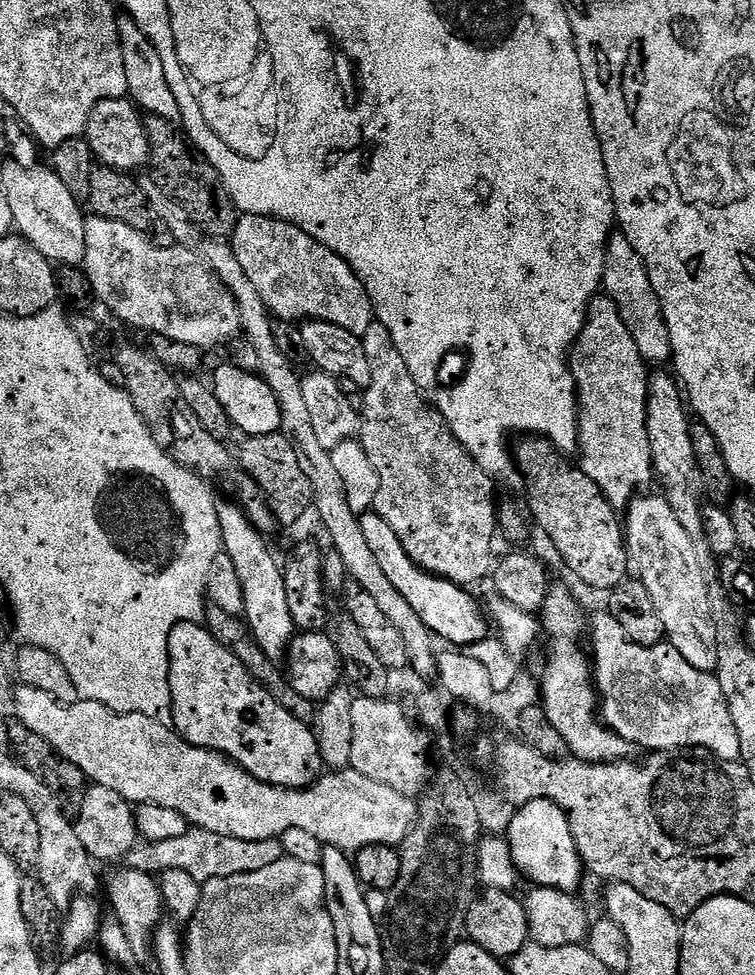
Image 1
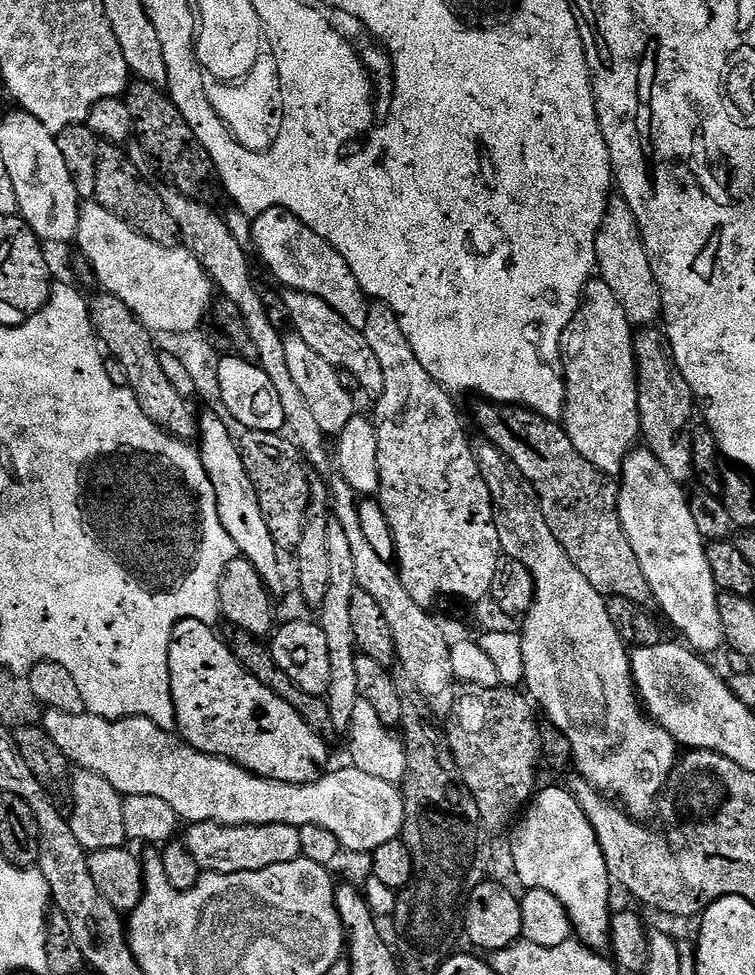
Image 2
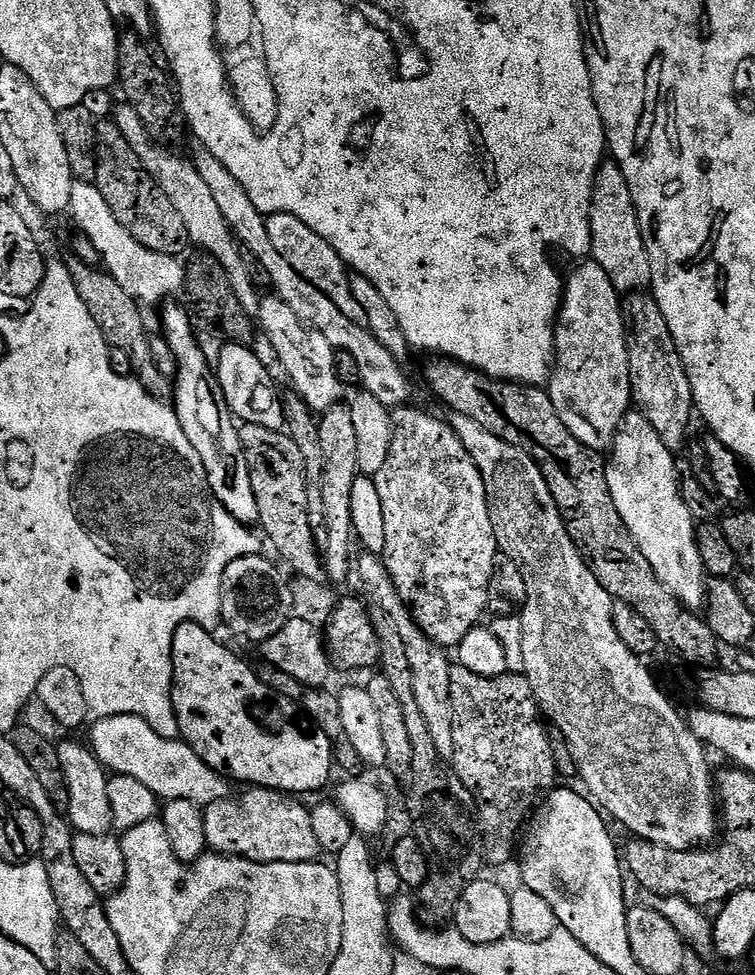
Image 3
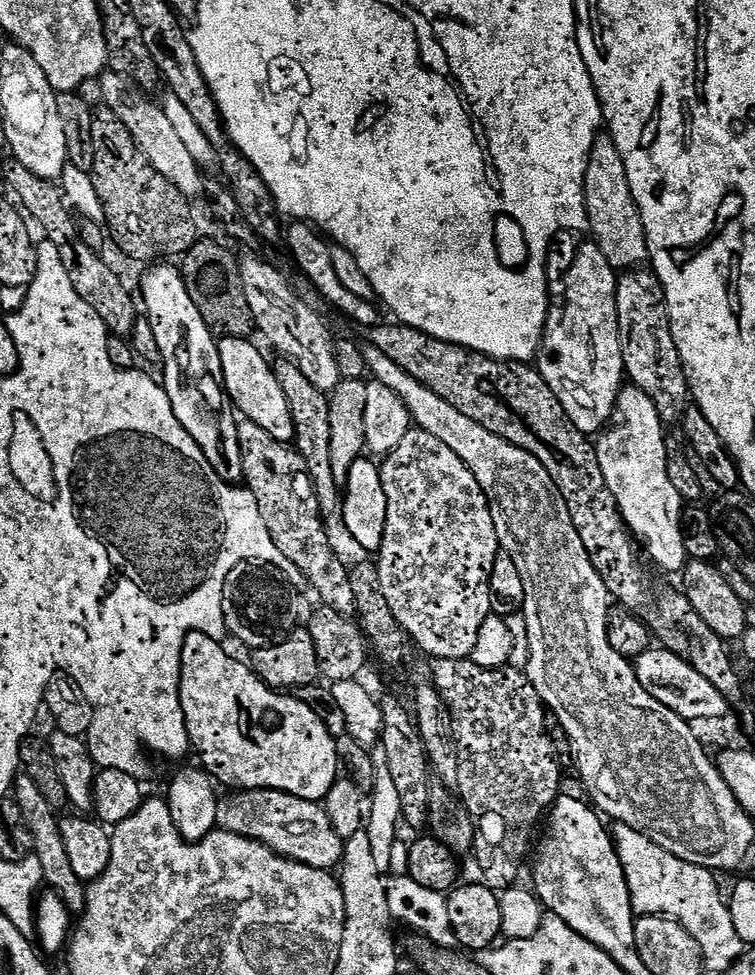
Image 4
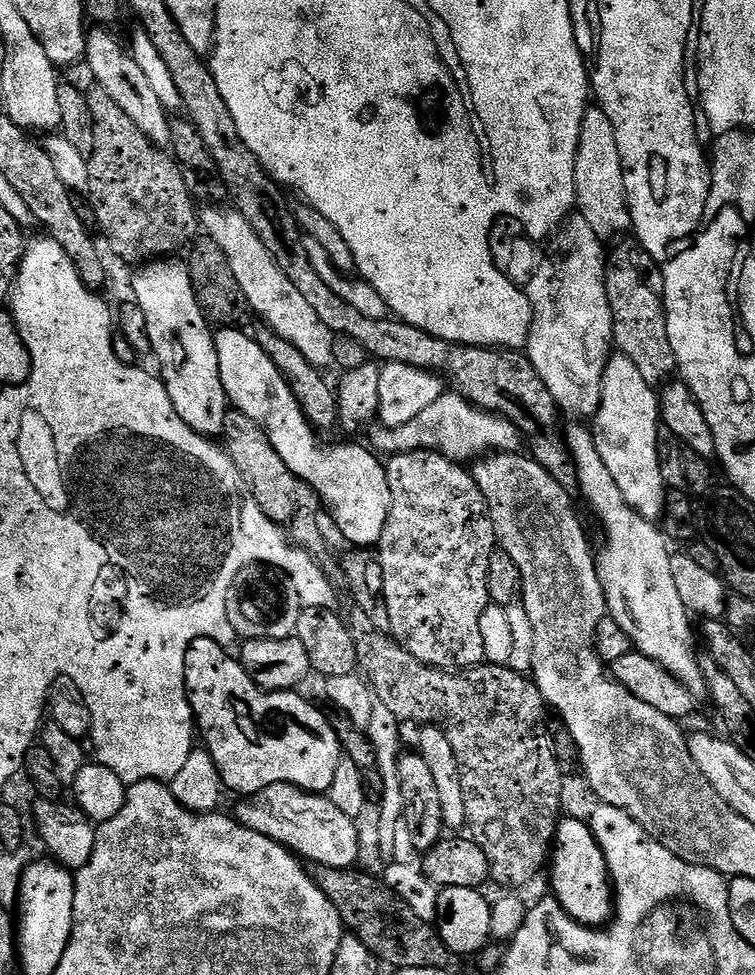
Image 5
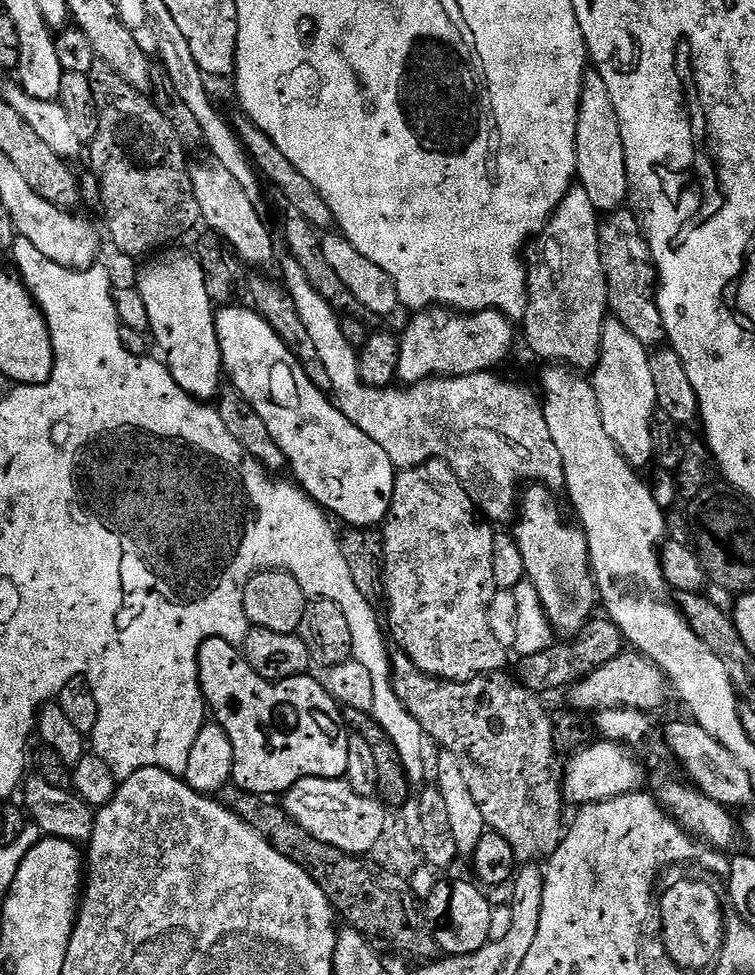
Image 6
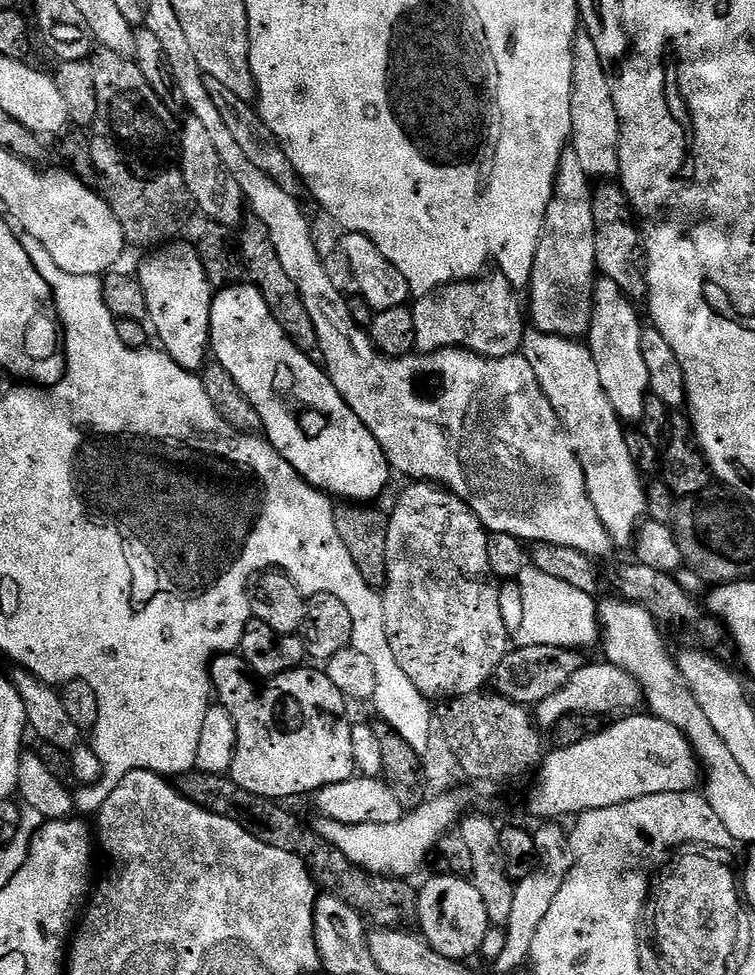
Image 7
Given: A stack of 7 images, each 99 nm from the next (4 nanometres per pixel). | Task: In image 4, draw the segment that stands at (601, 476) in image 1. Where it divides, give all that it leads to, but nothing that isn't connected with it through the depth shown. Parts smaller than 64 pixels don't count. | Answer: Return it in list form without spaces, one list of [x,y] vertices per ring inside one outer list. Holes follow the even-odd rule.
[[[587,242],[576,252],[572,265],[561,274],[560,280],[553,279],[548,294],[548,317],[544,323],[544,335],[540,337],[538,371],[550,386],[554,398],[562,402],[562,410],[585,434],[596,434],[611,421],[612,411],[622,385],[626,380],[622,342],[618,330],[618,306],[616,305],[617,269],[606,262],[606,254],[598,250],[595,242]]]

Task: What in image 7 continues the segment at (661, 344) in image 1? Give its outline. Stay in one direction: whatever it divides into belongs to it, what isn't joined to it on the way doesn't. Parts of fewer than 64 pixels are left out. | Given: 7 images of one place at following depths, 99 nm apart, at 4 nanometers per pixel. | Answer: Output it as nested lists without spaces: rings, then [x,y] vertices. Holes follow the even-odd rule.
[[[577,58],[572,75],[572,139],[571,151],[576,151],[575,163],[586,170],[589,178],[620,175],[620,123],[618,110],[614,110],[614,98],[610,94],[610,82],[606,78],[606,66],[595,58]]]

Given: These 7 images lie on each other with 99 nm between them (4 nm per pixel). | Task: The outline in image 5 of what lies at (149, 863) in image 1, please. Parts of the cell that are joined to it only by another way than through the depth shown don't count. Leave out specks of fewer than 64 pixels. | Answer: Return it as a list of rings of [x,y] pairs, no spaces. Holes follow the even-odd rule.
[[[275,784],[245,795],[241,800],[244,801],[234,811],[235,819],[283,844],[297,857],[313,860],[313,865],[351,868],[357,863],[355,860],[361,859],[357,821],[348,817],[327,795],[305,791],[295,784]]]

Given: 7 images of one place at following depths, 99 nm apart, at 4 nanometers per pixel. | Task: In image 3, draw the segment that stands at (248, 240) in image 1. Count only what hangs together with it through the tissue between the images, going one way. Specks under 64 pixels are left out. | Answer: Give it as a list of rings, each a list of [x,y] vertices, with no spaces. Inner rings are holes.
[[[288,212],[271,213],[266,219],[266,230],[270,234],[270,242],[274,242],[274,250],[278,250],[278,254],[282,254],[282,258],[290,262],[290,266],[294,266],[294,270],[298,270],[298,274],[302,274],[306,282],[326,294],[326,298],[330,298],[330,302],[334,302],[334,306],[338,306],[338,310],[342,310],[342,314],[346,314],[350,322],[367,325],[366,310],[358,306],[354,290],[350,290],[350,269],[334,250],[334,246],[326,242],[326,238],[318,238],[318,234],[314,234],[314,230],[306,226],[306,222]]]

